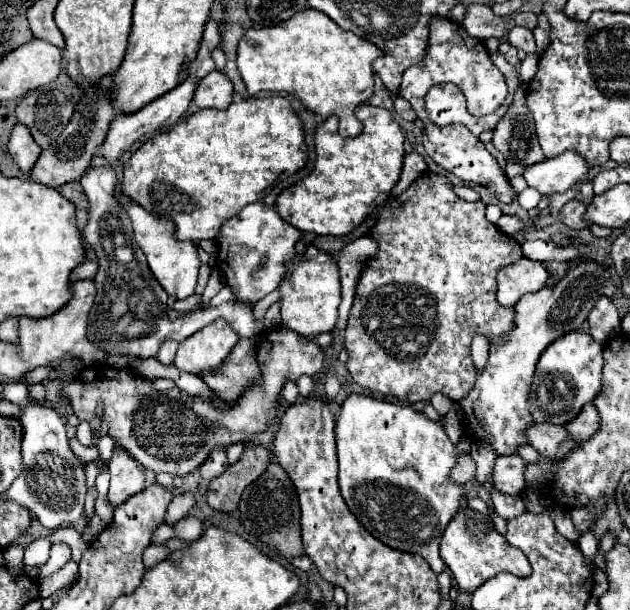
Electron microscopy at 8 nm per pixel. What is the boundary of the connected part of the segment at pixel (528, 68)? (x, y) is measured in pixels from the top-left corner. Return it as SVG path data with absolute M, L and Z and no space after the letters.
M527 55L525 61L521 61L521 65L519 65L519 77L521 77L523 83L529 83L529 81L533 79L533 75L535 75L538 65L539 57L537 57L537 55Z

